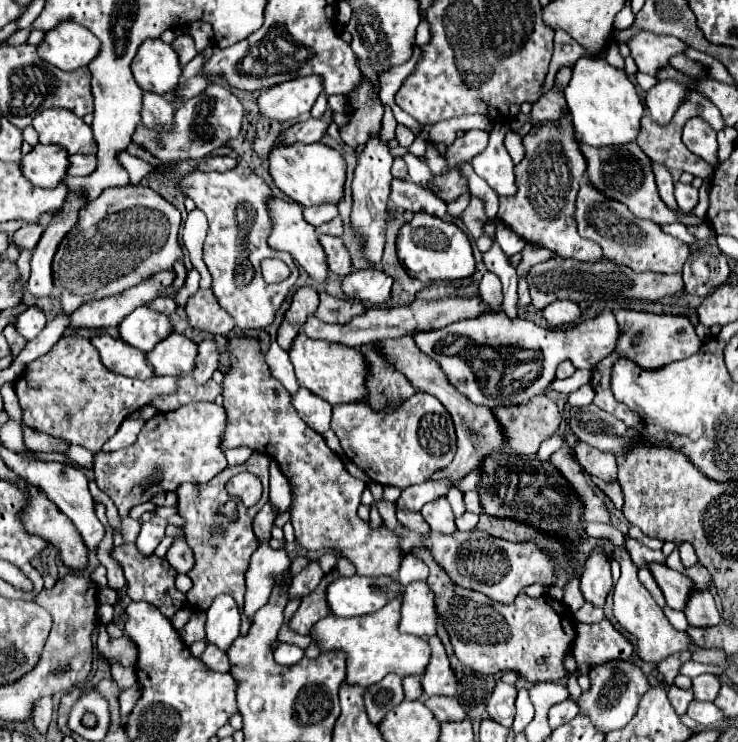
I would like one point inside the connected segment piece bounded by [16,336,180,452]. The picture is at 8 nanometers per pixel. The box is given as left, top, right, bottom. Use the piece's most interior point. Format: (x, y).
(67, 393)

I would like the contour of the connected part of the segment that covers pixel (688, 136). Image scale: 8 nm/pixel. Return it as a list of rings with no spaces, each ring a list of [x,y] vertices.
[[[690,118],[686,122],[682,140],[690,152],[698,154],[710,164],[716,162],[716,132],[702,118]]]

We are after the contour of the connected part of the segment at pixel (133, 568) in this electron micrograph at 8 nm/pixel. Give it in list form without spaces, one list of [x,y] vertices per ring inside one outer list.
[[[122,544],[112,548],[112,556],[114,560],[122,566],[124,570],[124,578],[126,578],[126,588],[128,588],[128,596],[132,600],[144,600],[154,604],[164,616],[172,618],[180,608],[186,606],[186,596],[182,592],[178,592],[174,588],[174,578],[176,578],[176,570],[168,564],[166,558],[158,558],[158,556],[146,556],[142,552],[138,552],[136,544]]]

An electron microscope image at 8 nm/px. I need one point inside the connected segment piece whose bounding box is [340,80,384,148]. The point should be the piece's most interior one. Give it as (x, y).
(366, 121)

